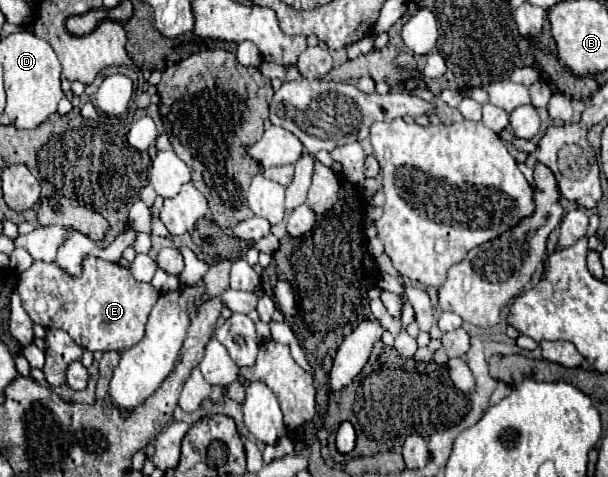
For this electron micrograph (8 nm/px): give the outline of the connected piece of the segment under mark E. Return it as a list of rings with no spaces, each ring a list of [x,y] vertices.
[[[87,257],[83,261],[79,279],[69,277],[57,263],[35,261],[21,273],[17,293],[33,323],[47,329],[63,329],[79,347],[89,351],[125,351],[137,345],[151,307],[159,299],[151,283],[139,283],[129,269],[99,257]]]

